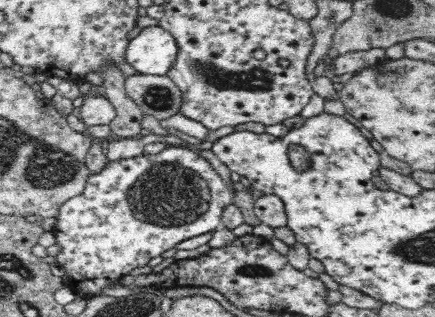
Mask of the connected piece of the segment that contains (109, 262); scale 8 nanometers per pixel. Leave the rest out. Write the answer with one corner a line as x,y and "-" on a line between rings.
170,145
157,153
110,160
99,172
90,173
84,190
63,202
54,216
54,244
60,247
54,259
66,272
65,286
88,300
106,296
103,291
119,284
134,268
148,265
151,258
183,240
216,231
222,225
224,208
231,202
233,194
217,170
198,152
186,147

